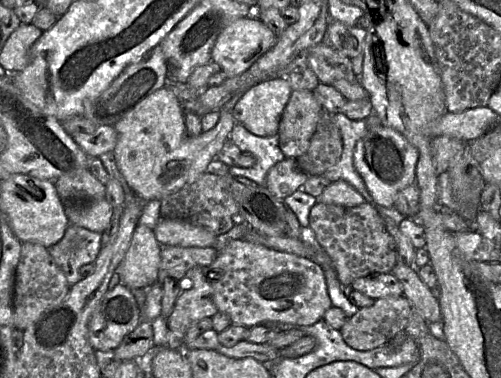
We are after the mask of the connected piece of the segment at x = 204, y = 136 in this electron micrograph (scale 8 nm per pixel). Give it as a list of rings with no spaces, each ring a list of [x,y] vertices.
[[[161,88],[137,103],[113,127],[117,132],[117,144],[112,152],[116,166],[126,183],[138,199],[142,201],[161,200],[164,196],[176,192],[211,170],[224,143],[229,139],[236,125],[232,110],[221,110],[217,125],[198,136],[188,134],[184,125],[184,114],[180,101],[168,88]]]

